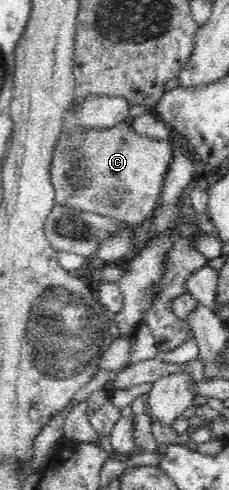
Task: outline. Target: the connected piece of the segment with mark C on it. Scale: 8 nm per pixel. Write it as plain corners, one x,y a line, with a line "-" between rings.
130,120
122,121
116,125
117,126
108,129
81,129
79,132
73,133
72,135
64,135
64,132
62,132
62,136
58,140
54,153
52,154
52,162
50,166
51,183
55,190
55,204
82,210
86,213
95,213
107,218
116,219
120,222
140,224
147,219
152,219
159,206
160,188
162,188
164,176
166,176
166,172
168,172
168,166
170,166
170,160
172,160
174,150
172,144
170,144
168,140
150,139
150,137
144,137
138,135
138,133
134,133

